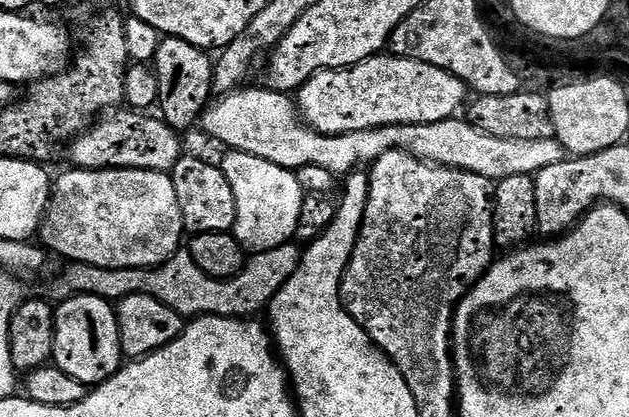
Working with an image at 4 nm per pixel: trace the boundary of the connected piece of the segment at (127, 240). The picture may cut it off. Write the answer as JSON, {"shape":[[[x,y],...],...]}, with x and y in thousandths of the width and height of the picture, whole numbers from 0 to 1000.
{"shape":[[[110,400],[105,415],[92,424],[89,417],[83,436],[78,501],[65,528],[62,578],[79,609],[92,607],[110,631],[149,635],[159,645],[242,645],[289,595],[296,559],[291,516],[285,506],[285,475],[278,468],[278,439],[269,415],[232,405]]]}

